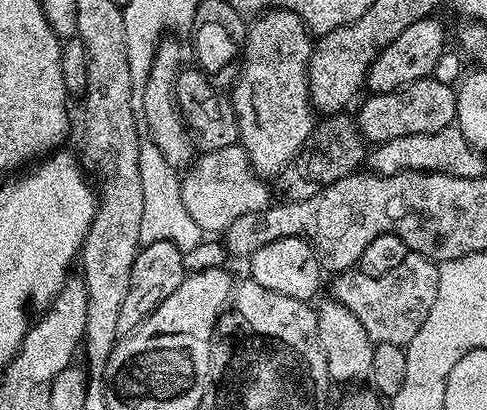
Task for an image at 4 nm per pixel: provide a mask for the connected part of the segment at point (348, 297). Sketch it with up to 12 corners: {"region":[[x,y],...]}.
{"region":[[408,253],[397,269],[334,276],[334,302],[398,347],[437,301],[439,264]]}

